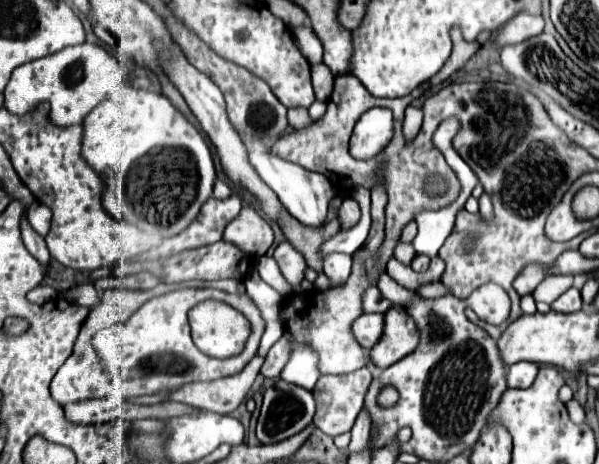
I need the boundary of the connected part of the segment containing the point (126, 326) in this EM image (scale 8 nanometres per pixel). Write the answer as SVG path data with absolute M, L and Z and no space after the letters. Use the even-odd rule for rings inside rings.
M178 289L150 299L128 319L128 323L116 323L108 329L98 331L92 337L92 345L100 361L104 363L104 367L108 371L122 371L122 377L130 383L130 395L138 397L138 395L154 395L158 391L166 391L172 379L174 383L178 383L178 389L180 389L192 381L214 381L218 377L240 373L256 355L262 333L264 333L262 315L256 303L246 293L226 293L220 289ZM206 299L218 299L234 305L252 323L252 335L240 355L234 355L228 359L214 359L204 355L198 347L194 347L186 313L194 305ZM134 371L138 371L138 375L134 375Z

